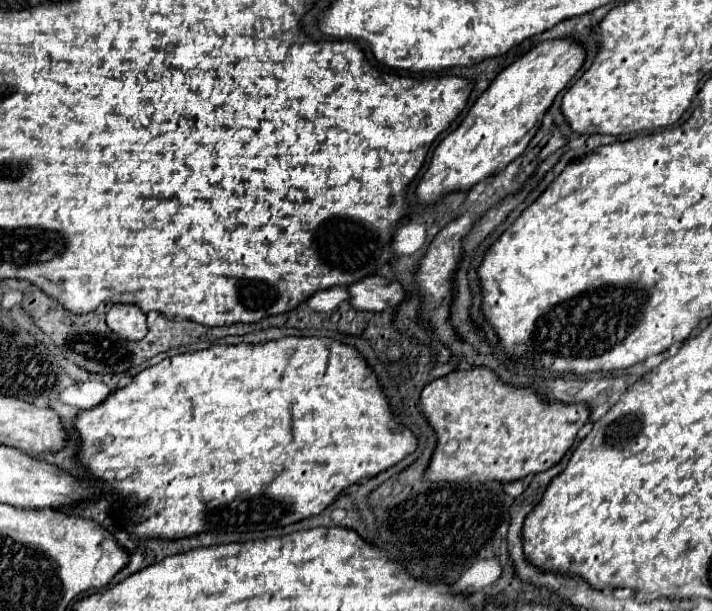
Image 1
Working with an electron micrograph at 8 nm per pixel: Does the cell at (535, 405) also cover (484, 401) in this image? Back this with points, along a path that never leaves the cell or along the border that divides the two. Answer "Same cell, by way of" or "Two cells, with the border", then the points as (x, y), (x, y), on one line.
Same cell, by way of (485, 403)

